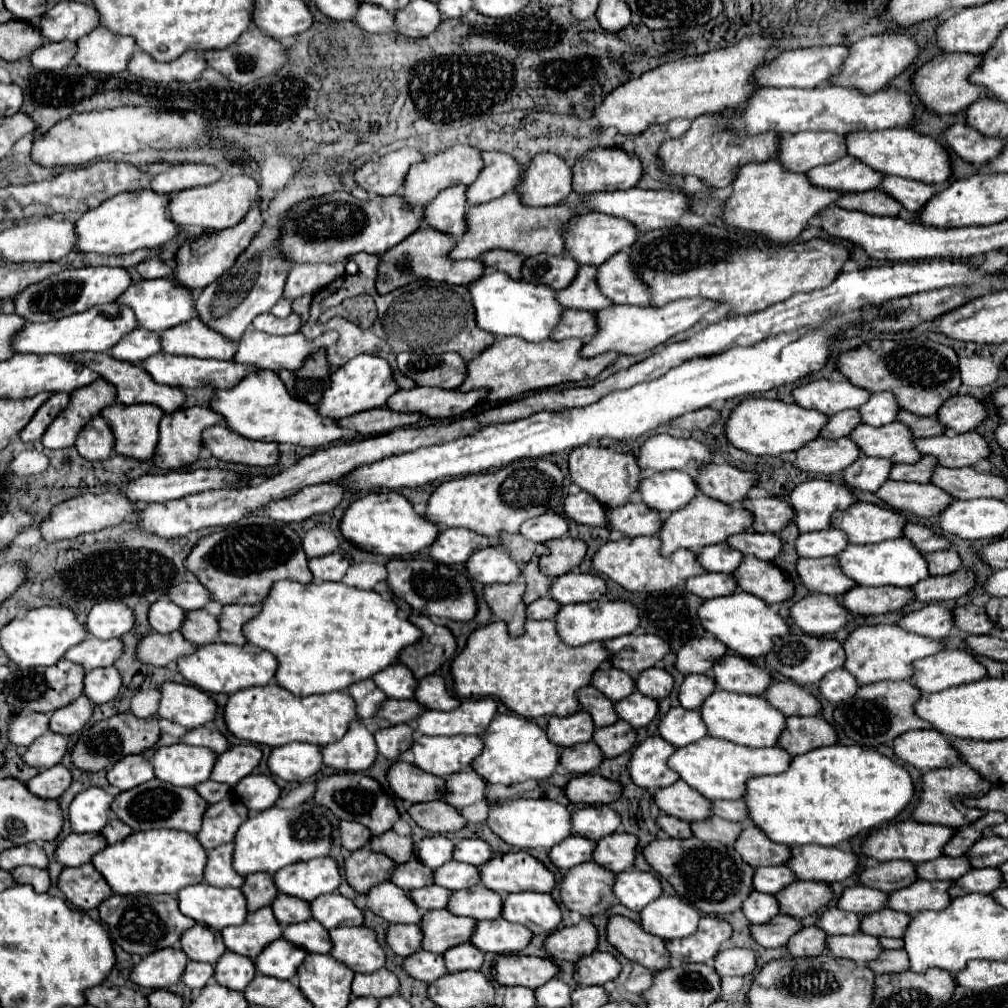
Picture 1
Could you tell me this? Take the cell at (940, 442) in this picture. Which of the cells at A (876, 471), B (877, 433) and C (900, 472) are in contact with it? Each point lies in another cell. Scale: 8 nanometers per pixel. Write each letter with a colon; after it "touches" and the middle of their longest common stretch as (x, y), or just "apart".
A: apart
B: touches (916, 448)
C: touches (931, 456)

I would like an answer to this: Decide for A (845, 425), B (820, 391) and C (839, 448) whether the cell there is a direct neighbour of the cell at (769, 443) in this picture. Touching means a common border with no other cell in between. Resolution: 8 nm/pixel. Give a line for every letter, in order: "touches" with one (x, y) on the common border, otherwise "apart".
A: touches (823, 425)
B: touches (810, 408)
C: touches (806, 444)

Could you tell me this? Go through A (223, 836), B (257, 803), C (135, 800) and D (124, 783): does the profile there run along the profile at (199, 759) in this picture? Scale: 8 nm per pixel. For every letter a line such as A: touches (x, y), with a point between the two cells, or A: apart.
A: apart
B: apart
C: touches (173, 784)
D: touches (152, 768)

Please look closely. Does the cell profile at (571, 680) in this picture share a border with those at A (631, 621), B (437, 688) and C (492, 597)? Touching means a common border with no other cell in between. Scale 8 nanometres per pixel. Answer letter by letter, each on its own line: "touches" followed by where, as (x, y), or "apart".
A: touches (568, 644)
B: touches (455, 695)
C: touches (507, 629)

